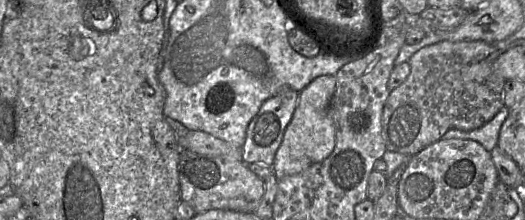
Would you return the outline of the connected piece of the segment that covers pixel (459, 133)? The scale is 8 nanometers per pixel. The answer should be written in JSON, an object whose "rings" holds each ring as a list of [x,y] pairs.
{"rings":[[[503,107],[489,122],[483,126],[463,131],[459,129],[449,129],[442,139],[467,139],[481,144],[487,151],[492,151],[498,143],[499,132],[502,124],[506,120],[509,108]]]}

